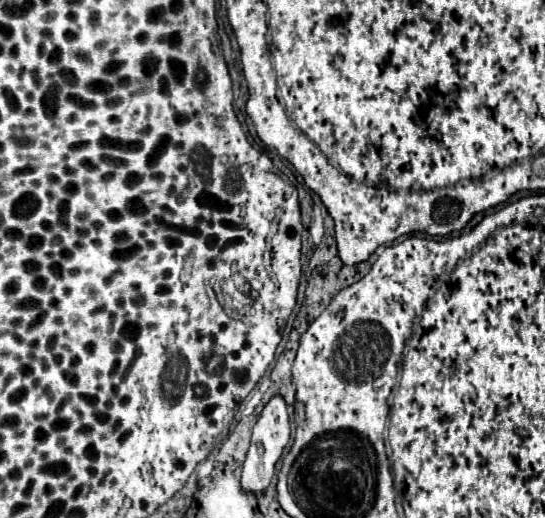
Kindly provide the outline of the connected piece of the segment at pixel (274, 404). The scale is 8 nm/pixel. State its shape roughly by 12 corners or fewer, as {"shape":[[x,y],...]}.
{"shape":[[285,400],[263,408],[243,462],[241,488],[265,496],[289,442]]}

